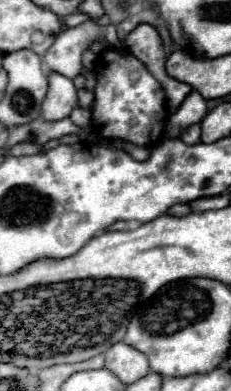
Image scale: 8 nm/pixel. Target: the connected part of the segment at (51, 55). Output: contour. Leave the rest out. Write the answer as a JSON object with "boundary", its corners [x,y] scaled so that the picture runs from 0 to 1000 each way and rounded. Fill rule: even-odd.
{"boundary":[[[377,49],[333,69],[299,69],[255,84],[238,110],[195,136],[195,161],[221,182],[273,187],[281,197],[316,202],[351,187],[351,141],[377,130],[411,105],[429,105],[455,125],[472,110],[446,95],[446,79],[411,49]]]}

